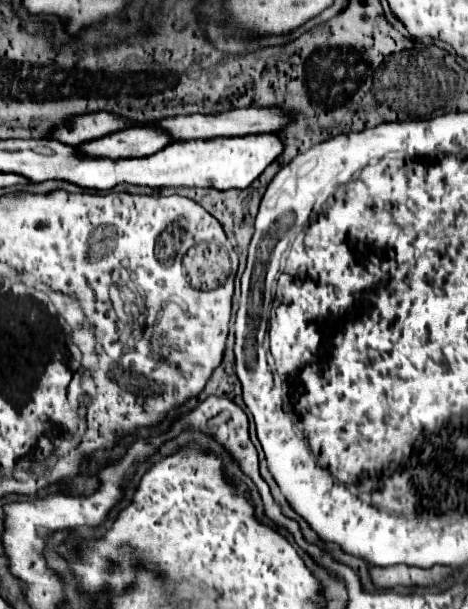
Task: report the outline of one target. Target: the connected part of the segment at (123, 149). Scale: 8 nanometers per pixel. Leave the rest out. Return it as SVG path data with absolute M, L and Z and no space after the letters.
M130 127L118 133L108 133L102 139L94 139L88 145L78 145L78 151L90 157L106 159L130 159L130 157L150 157L162 151L166 145L174 143L170 133L158 133L154 127Z

